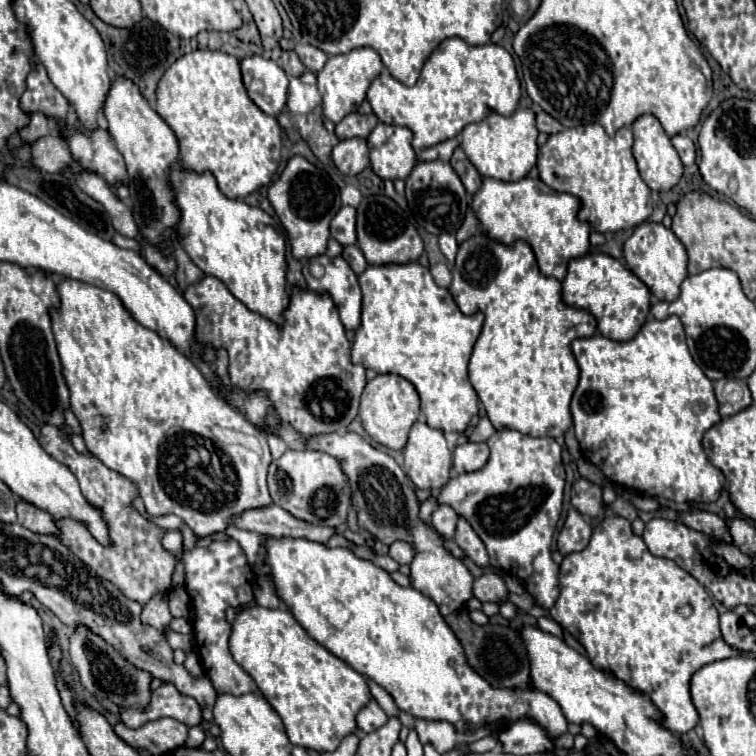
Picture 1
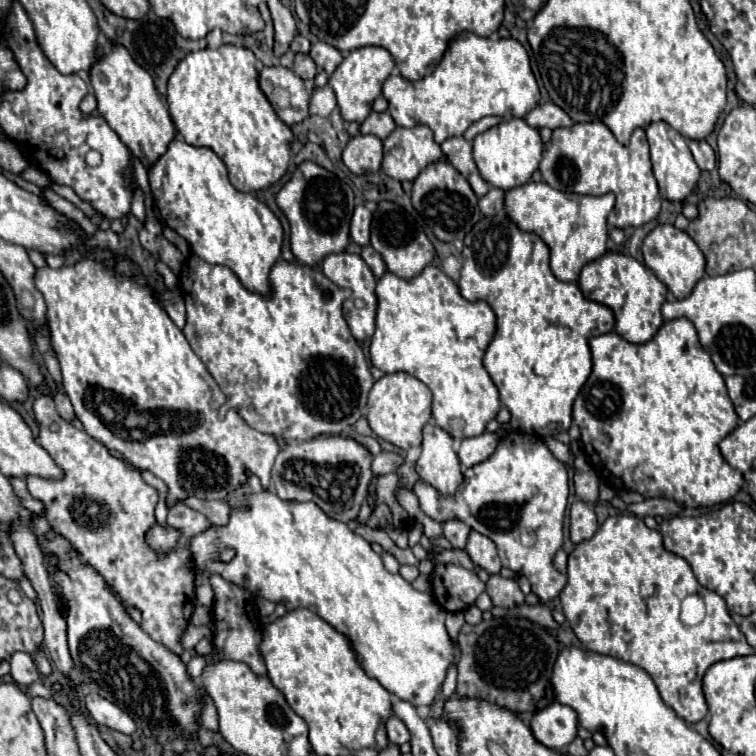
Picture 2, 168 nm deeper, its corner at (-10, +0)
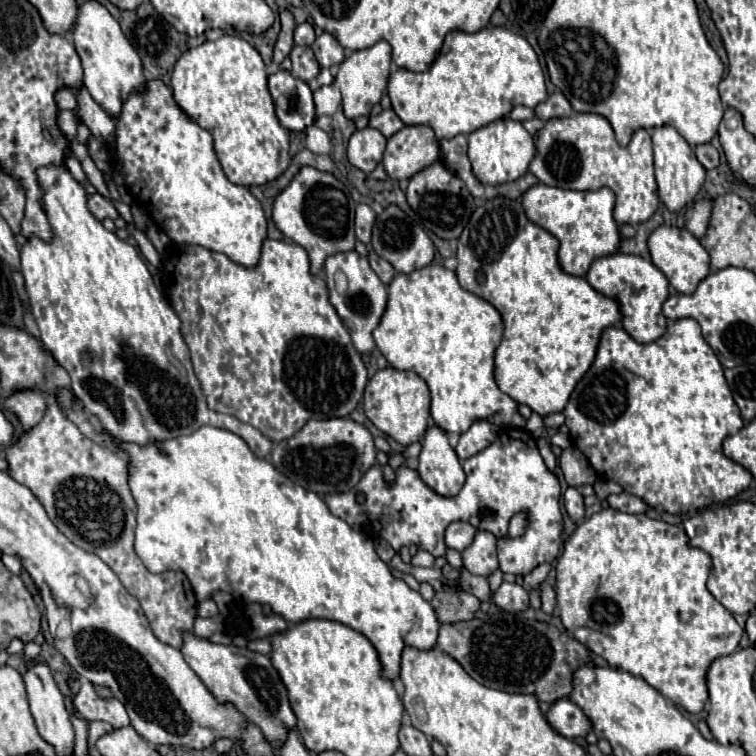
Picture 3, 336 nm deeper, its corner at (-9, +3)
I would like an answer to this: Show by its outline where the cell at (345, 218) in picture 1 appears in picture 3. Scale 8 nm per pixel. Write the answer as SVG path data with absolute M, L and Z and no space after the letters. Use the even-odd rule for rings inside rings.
M359 205L357 213L355 213L355 233L357 239L363 241L365 245L371 243L371 229L375 223L375 213L369 205Z

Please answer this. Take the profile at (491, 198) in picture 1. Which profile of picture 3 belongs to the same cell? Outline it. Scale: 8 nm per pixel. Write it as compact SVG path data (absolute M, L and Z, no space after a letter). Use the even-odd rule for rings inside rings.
M535 183L521 197L525 215L531 223L543 227L553 237L559 239L559 265L567 275L585 277L593 259L611 255L619 247L619 229L613 219L615 193L609 187L597 191L571 191L549 187L545 183Z

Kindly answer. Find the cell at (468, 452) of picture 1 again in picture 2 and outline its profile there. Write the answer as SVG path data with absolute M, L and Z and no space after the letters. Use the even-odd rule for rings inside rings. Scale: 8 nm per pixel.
M482 432L480 436L472 436L472 438L464 438L462 446L458 450L458 458L462 462L462 466L470 468L474 464L484 462L488 456L492 456L492 452L498 446L498 434L494 432Z

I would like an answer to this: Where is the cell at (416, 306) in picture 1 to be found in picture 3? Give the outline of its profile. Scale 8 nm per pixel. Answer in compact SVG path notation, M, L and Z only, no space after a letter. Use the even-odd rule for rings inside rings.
M427 265L415 273L397 273L387 287L387 309L373 331L373 339L381 355L393 369L415 371L431 389L431 417L447 433L465 433L475 421L485 419L499 427L525 427L525 419L517 413L517 403L505 395L493 379L493 353L503 335L499 311L485 299L465 291L455 273L441 265Z

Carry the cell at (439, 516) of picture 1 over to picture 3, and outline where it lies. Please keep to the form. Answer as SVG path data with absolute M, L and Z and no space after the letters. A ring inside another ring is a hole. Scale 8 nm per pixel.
M455 521L455 523L451 523L451 525L447 527L447 531L445 531L445 543L447 543L447 547L451 547L451 549L463 551L465 547L471 545L475 531L477 531L477 529L475 529L471 523Z

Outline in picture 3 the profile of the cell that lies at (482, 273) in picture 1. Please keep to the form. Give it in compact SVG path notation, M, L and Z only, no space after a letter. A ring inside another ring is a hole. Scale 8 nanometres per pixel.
M491 197L485 205L477 207L467 229L463 229L457 247L459 285L489 301L503 317L505 331L495 351L495 381L513 401L531 407L541 417L565 409L571 391L595 359L601 331L621 319L619 305L613 299L597 293L583 277L573 277L561 271L557 249L559 241L525 217L521 201L507 197Z

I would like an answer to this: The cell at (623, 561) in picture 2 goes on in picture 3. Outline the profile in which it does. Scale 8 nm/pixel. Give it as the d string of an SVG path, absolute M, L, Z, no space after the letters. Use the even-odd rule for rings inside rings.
M603 509L599 513L595 513L593 517L587 517L583 523L577 525L575 533L569 537L569 541L563 547L563 555L557 561L557 609L559 609L559 617L563 621L563 627L585 647L589 647L593 653L597 653L599 657L603 657L611 667L623 669L627 673L633 673L637 677L643 677L651 687L655 687L661 695L665 695L671 703L683 707L687 713L699 713L705 703L707 703L707 685L705 685L705 673L707 667L711 665L713 659L729 655L737 649L741 637L743 637L743 629L737 625L737 621L733 619L733 615L709 593L707 589L707 577L709 577L709 569L711 569L711 559L705 551L689 547L687 545L687 535L681 527L677 525L669 525L661 519L649 519L647 515L631 515L631 513L623 513L617 509Z

